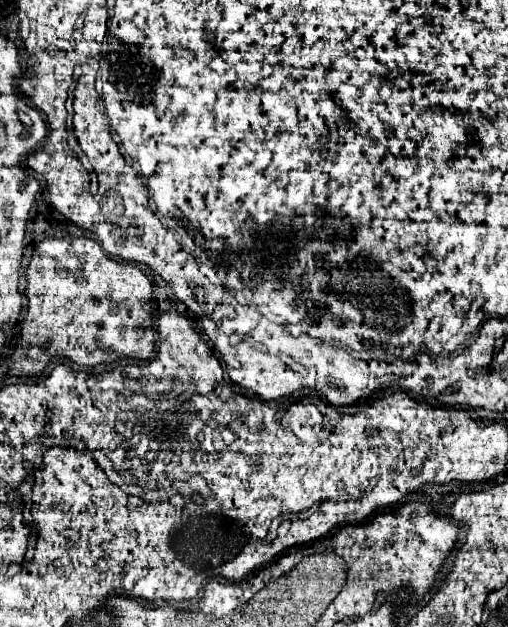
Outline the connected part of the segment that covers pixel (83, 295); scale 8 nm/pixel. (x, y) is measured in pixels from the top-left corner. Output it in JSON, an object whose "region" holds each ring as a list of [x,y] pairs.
{"region":[[[53,237],[38,243],[26,267],[26,289],[28,301],[26,321],[22,321],[22,341],[42,349],[48,357],[68,357],[78,365],[98,365],[116,361],[120,357],[150,359],[156,350],[156,330],[153,322],[153,288],[148,277],[134,265],[112,259],[92,239],[79,237]]]}

